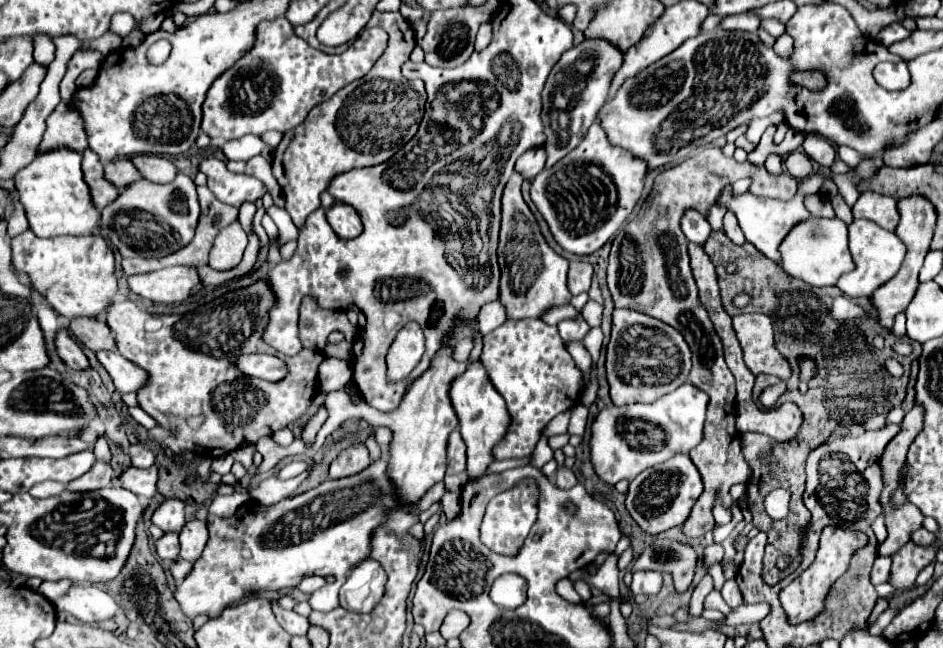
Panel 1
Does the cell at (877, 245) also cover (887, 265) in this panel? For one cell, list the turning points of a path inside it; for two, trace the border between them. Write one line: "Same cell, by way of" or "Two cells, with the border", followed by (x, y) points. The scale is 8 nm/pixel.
Same cell, by way of (880, 257)

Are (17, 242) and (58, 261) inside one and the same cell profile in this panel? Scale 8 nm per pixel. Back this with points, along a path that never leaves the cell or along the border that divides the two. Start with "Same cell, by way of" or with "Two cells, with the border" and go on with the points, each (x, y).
Same cell, by way of (56, 256)

